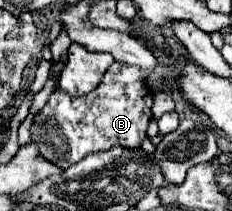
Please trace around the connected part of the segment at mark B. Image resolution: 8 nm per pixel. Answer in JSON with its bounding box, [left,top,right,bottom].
[31,63,153,169]

